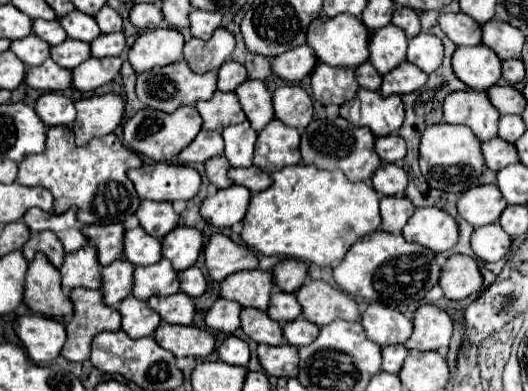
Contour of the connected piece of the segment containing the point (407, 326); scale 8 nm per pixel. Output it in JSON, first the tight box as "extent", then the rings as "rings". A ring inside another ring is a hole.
{"extent":[361,302,413,346],"rings":[[[371,302],[365,308],[365,312],[361,314],[361,324],[365,328],[367,338],[377,342],[379,346],[403,344],[413,332],[413,322],[409,318],[377,302]]]}

